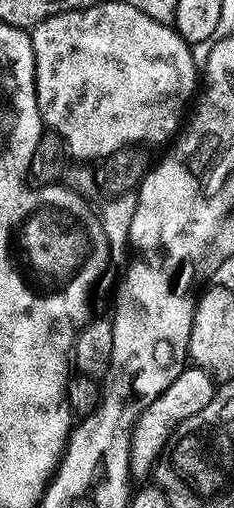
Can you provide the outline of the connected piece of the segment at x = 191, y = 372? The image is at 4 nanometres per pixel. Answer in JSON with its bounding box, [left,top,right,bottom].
[129,367,214,482]

